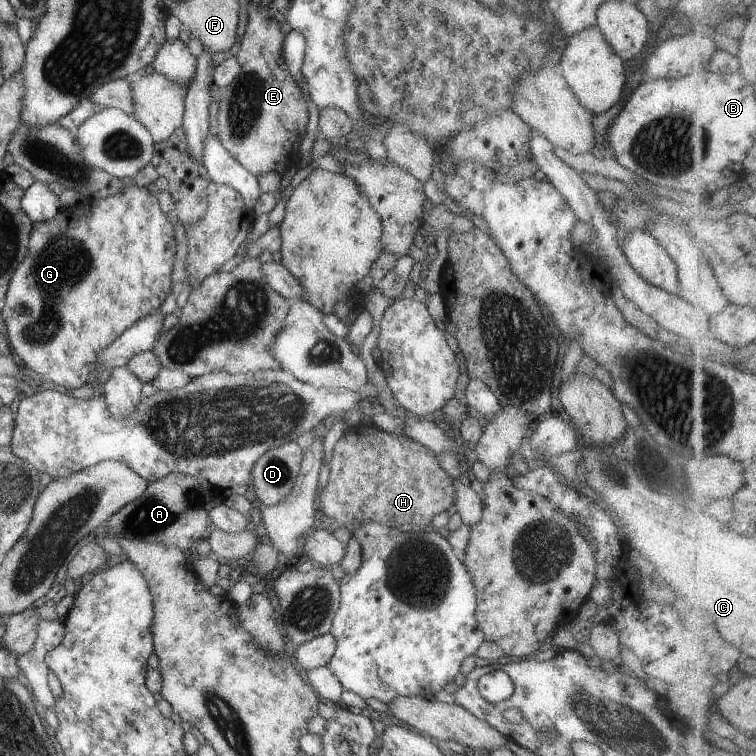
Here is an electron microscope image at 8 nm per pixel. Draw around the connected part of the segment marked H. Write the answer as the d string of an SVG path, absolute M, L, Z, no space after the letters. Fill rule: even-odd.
M363 425L347 428L341 438L339 438L333 445L331 452L331 460L329 465L329 474L327 474L326 484L317 495L316 507L318 514L325 514L328 518L333 518L335 525L345 527L355 522L362 523L365 520L373 520L373 522L379 522L379 524L387 524L387 527L396 527L399 524L415 524L415 526L427 526L431 524L431 518L441 511L446 511L454 501L454 486L451 483L451 478L439 467L437 460L435 460L434 452L429 450L426 446L423 446L417 441L411 440L405 436L398 436L396 434L387 433L382 429L373 426L373 428L367 428Z

